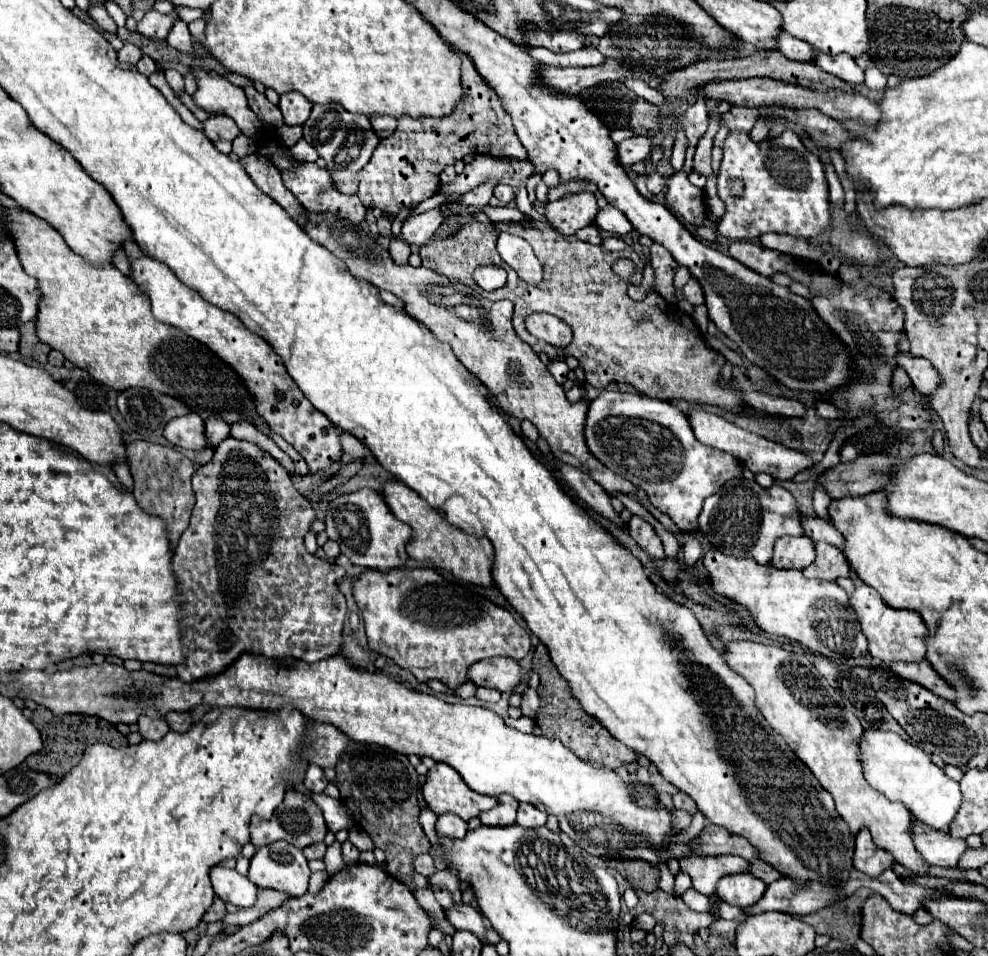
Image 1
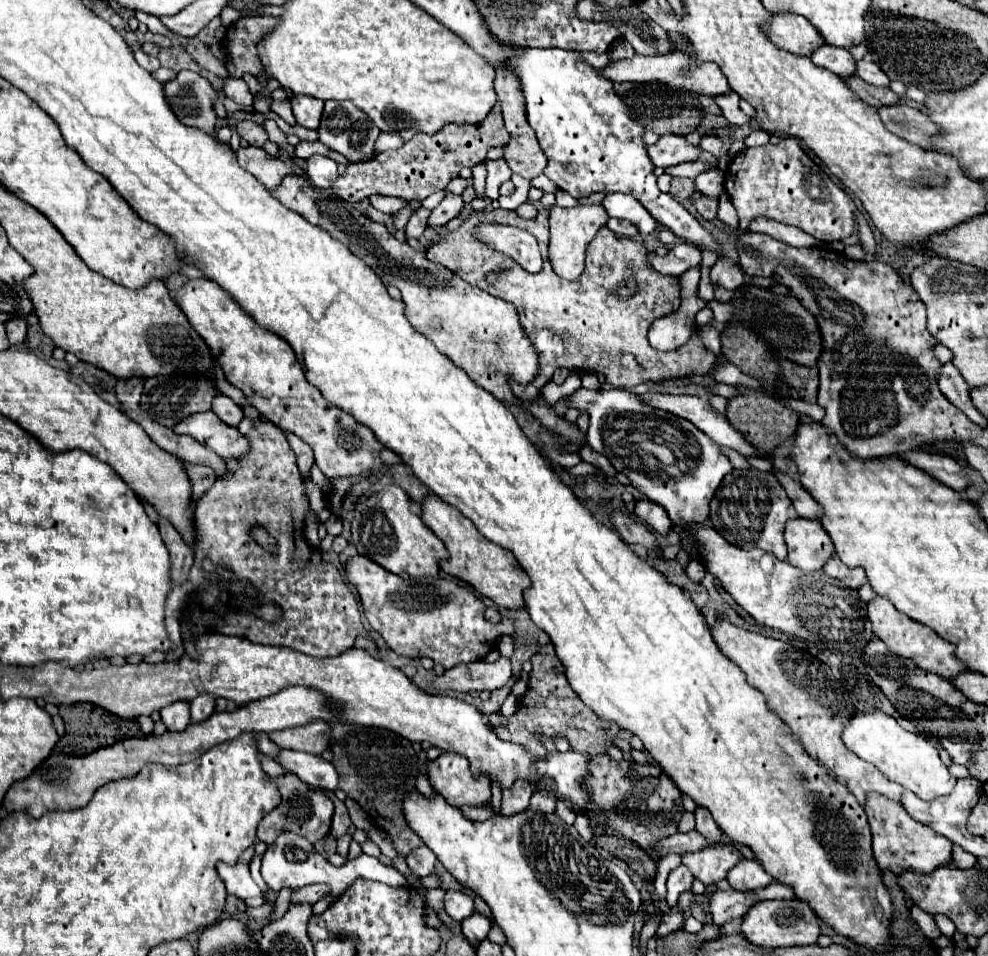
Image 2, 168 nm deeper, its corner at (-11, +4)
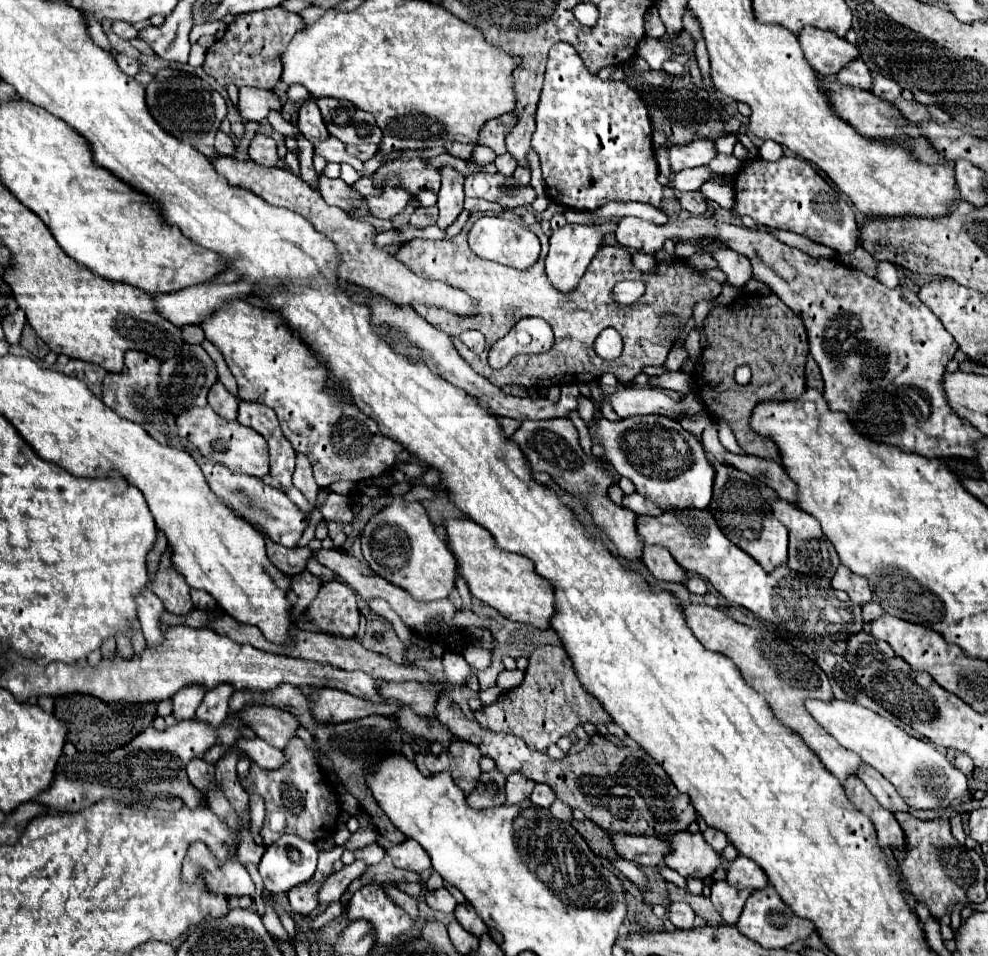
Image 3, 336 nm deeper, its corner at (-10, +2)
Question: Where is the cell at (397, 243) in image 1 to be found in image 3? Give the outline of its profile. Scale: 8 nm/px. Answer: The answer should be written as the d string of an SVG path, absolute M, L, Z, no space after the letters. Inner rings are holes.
M417 207L409 219L409 225L427 227L427 225L435 223L435 217L437 217L437 207Z

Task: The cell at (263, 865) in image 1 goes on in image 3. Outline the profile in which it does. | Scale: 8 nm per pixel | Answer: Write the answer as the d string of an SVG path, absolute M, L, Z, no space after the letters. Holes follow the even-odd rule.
M283 835L279 841L269 845L265 849L265 855L259 863L259 875L263 877L265 889L275 895L275 893L287 893L289 889L307 883L317 867L317 847L311 841L301 839L299 835Z

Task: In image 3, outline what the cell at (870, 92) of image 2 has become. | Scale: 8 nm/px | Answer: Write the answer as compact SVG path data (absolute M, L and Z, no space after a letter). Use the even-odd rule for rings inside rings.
M897 99L897 101L893 101L893 107L895 107L907 121L911 121L911 123L915 123L915 121L923 121L923 117L931 119L929 113L927 113L927 109L925 109L925 105L917 103L917 101Z

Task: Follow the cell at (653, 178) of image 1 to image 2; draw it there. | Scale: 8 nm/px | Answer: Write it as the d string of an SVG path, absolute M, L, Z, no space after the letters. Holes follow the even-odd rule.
M674 177L670 195L676 199L690 199L696 193L696 181L694 179L684 179L684 177Z

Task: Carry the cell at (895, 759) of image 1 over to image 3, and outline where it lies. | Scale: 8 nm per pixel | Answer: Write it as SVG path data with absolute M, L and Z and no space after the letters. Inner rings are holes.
M805 701L807 711L813 719L837 739L837 743L849 751L855 751L867 765L877 769L885 779L893 783L899 795L915 809L939 809L949 805L951 799L959 797L967 789L967 777L955 769L943 753L939 753L931 743L907 735L901 727L881 717L879 713L865 709L857 703L837 701Z

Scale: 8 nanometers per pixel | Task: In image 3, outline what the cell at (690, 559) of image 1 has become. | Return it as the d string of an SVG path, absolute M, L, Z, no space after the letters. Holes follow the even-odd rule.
M689 575L689 579L685 581L685 587L691 591L691 593L707 593L707 583L699 577L699 575Z

